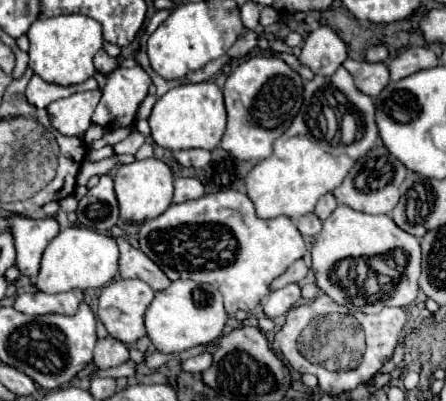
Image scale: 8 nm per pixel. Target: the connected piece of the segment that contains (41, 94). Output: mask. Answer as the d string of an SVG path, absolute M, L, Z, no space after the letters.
M33 75L33 79L31 79L29 85L27 85L25 95L27 95L27 101L29 101L31 105L35 105L35 107L41 109L41 107L47 107L49 103L53 103L53 101L57 101L57 99L61 99L61 97L69 97L69 95L73 95L73 93L77 93L77 91L89 91L89 89L95 89L95 87L97 87L97 83L95 83L93 77L91 77L87 83L81 83L81 85L61 87L61 85L45 83L41 77Z

